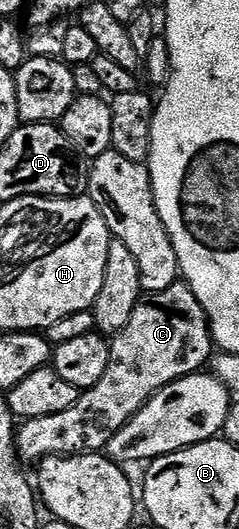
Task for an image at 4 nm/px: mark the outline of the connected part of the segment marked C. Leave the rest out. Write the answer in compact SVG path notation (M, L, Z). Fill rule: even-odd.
M174 282L165 292L156 294L144 293L139 299L137 308L133 308L133 316L129 316L129 324L120 334L110 339L111 355L109 368L105 368L105 376L93 384L93 388L82 391L79 399L65 412L57 412L53 416L28 418L18 427L17 449L20 459L24 463L38 464L44 458L53 458L64 454L85 454L88 452L106 451L109 440L125 428L125 424L140 408L157 392L161 392L178 378L202 371L208 365L213 354L213 339L211 336L211 323L207 320L205 308L193 296L193 292L186 282Z

